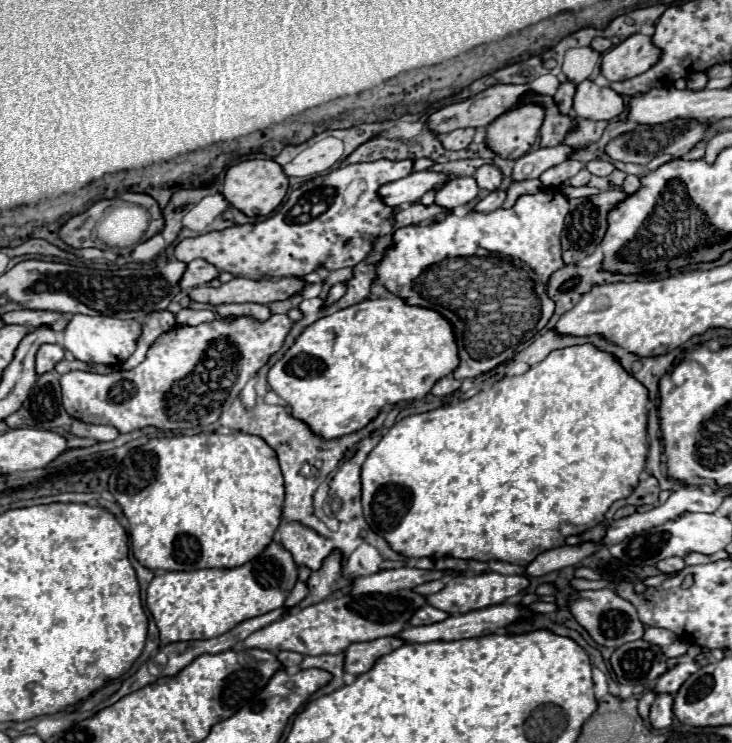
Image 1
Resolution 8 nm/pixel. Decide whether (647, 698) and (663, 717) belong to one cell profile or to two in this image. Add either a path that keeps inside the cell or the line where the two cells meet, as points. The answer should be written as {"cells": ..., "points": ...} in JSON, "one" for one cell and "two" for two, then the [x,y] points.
{"cells":"two","points":[[648,725],[650,707],[652,706],[654,699],[656,698],[656,694]]}

